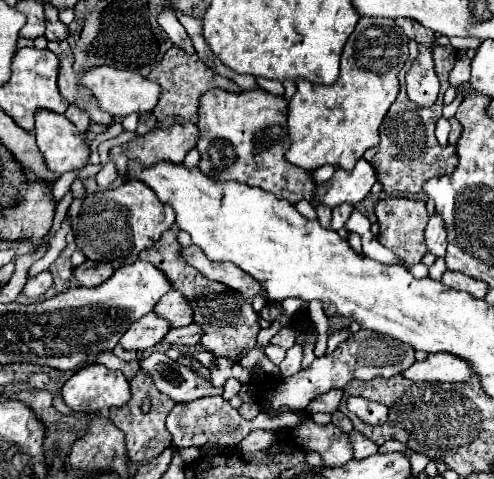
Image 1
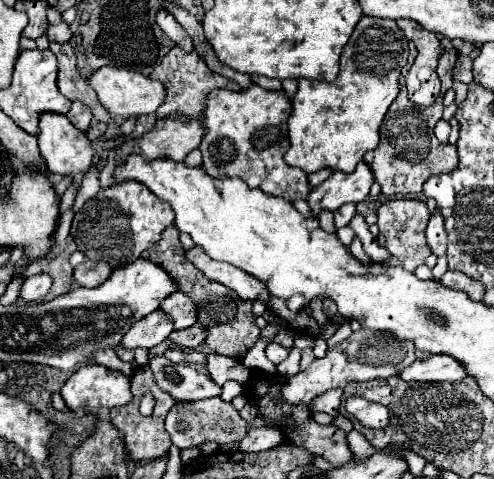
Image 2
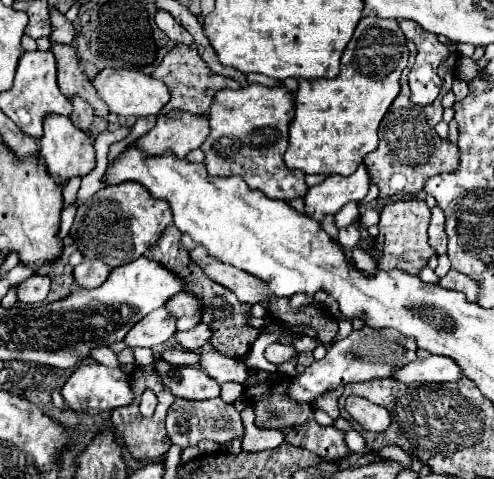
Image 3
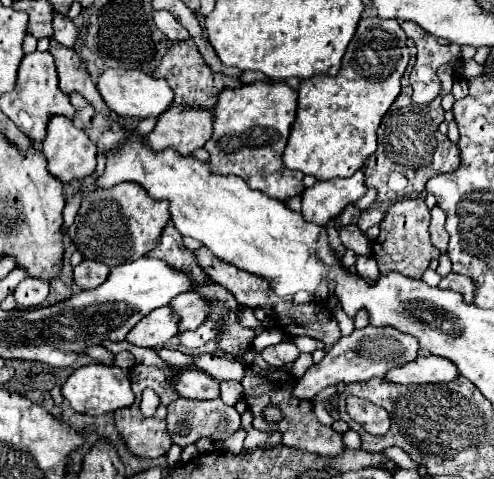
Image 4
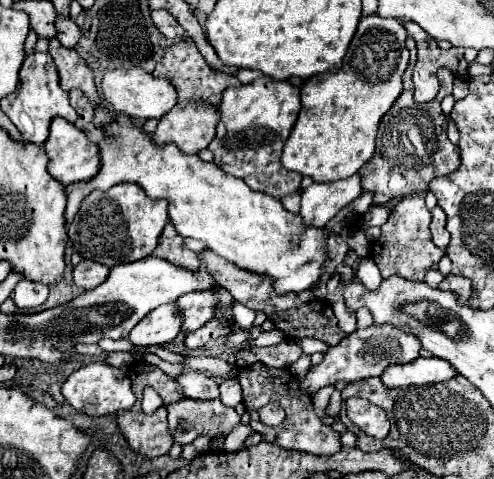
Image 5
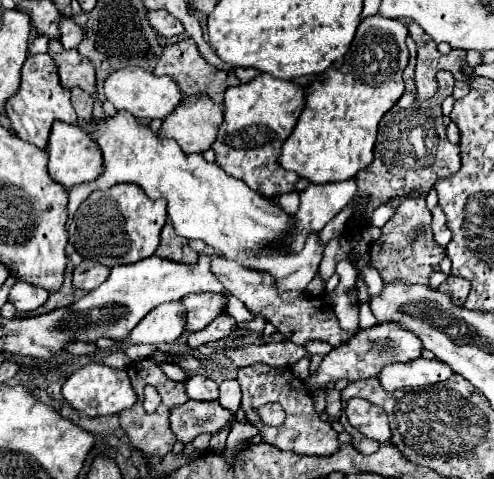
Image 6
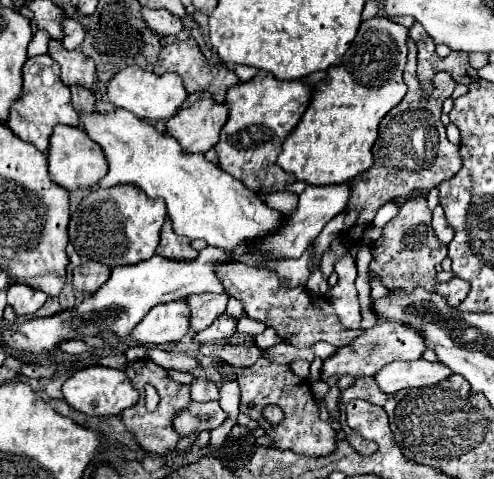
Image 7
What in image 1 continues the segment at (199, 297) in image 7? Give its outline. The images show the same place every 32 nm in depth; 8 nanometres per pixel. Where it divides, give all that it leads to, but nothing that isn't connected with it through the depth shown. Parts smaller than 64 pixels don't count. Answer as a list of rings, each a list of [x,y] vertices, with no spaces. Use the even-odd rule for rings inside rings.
[[[176,290],[164,294],[152,312],[158,316],[164,316],[176,328],[192,324],[192,308],[190,308],[188,300]]]

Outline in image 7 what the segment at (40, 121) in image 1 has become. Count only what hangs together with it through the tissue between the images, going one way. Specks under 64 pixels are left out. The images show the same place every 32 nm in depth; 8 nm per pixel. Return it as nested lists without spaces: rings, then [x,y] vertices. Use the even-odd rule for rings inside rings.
[[[58,124],[52,132],[50,148],[48,148],[48,168],[52,180],[66,190],[76,190],[80,186],[84,188],[94,186],[108,170],[102,148],[94,140],[90,140],[84,130],[66,124]]]

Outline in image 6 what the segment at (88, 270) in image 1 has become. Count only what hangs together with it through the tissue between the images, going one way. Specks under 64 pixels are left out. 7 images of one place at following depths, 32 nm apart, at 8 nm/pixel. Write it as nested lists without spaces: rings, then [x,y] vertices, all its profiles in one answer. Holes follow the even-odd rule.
[[[82,260],[76,268],[74,268],[74,288],[90,292],[94,288],[98,288],[110,274],[110,268],[102,266],[100,262],[94,260]]]

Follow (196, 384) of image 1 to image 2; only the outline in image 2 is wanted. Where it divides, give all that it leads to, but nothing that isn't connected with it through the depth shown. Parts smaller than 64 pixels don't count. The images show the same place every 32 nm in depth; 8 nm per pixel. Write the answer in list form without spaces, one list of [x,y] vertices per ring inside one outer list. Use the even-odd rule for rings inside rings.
[[[164,354],[150,356],[144,366],[152,370],[160,390],[168,392],[176,402],[192,402],[222,394],[222,388],[216,386],[200,366],[174,364]]]

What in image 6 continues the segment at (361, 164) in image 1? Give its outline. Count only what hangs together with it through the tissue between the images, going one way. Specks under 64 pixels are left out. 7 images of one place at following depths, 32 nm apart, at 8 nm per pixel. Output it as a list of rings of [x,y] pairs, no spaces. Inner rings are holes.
[[[356,178],[340,184],[310,184],[300,194],[300,210],[296,214],[296,232],[288,238],[290,250],[298,252],[304,246],[308,232],[318,232],[330,222],[348,202],[356,198]]]

